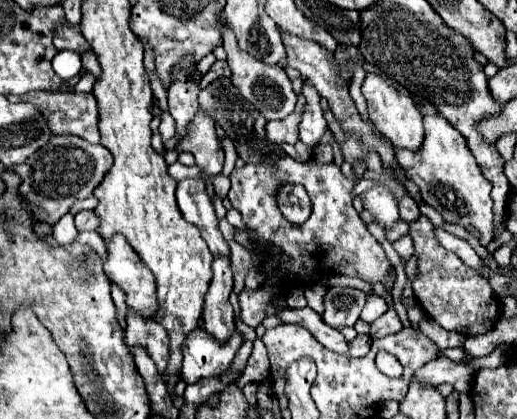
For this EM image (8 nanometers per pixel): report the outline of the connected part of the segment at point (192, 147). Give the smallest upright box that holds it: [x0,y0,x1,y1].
[179,117,223,181]

